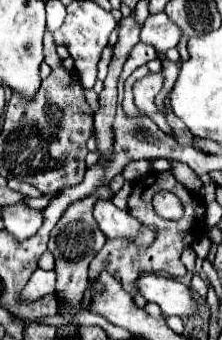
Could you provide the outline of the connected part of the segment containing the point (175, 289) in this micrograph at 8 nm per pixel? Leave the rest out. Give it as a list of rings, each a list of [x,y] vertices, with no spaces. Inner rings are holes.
[[[141,272],[135,284],[139,294],[147,302],[155,302],[161,306],[163,316],[193,316],[197,312],[189,286],[173,278]]]

